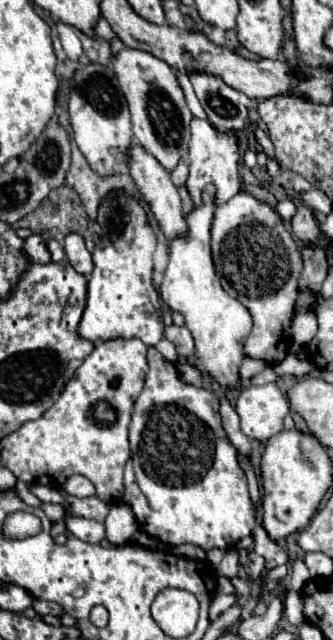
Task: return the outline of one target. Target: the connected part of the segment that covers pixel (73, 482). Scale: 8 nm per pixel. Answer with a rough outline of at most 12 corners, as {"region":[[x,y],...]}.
{"region":[[72,475],[64,491],[74,497],[94,495],[94,485],[84,475]]}

